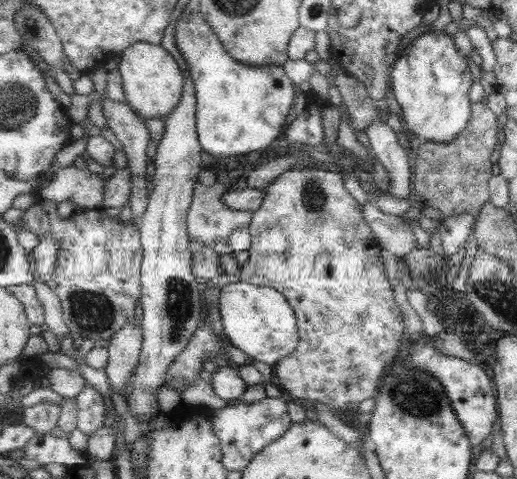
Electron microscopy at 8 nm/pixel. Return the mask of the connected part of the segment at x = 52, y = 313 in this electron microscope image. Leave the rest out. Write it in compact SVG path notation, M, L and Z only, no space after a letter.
M35 274L31 288L37 291L39 300L44 306L46 323L55 337L61 340L63 337L70 335L71 331L64 321L61 299L55 292L55 289L49 288L49 286L44 283L44 280L37 274Z

